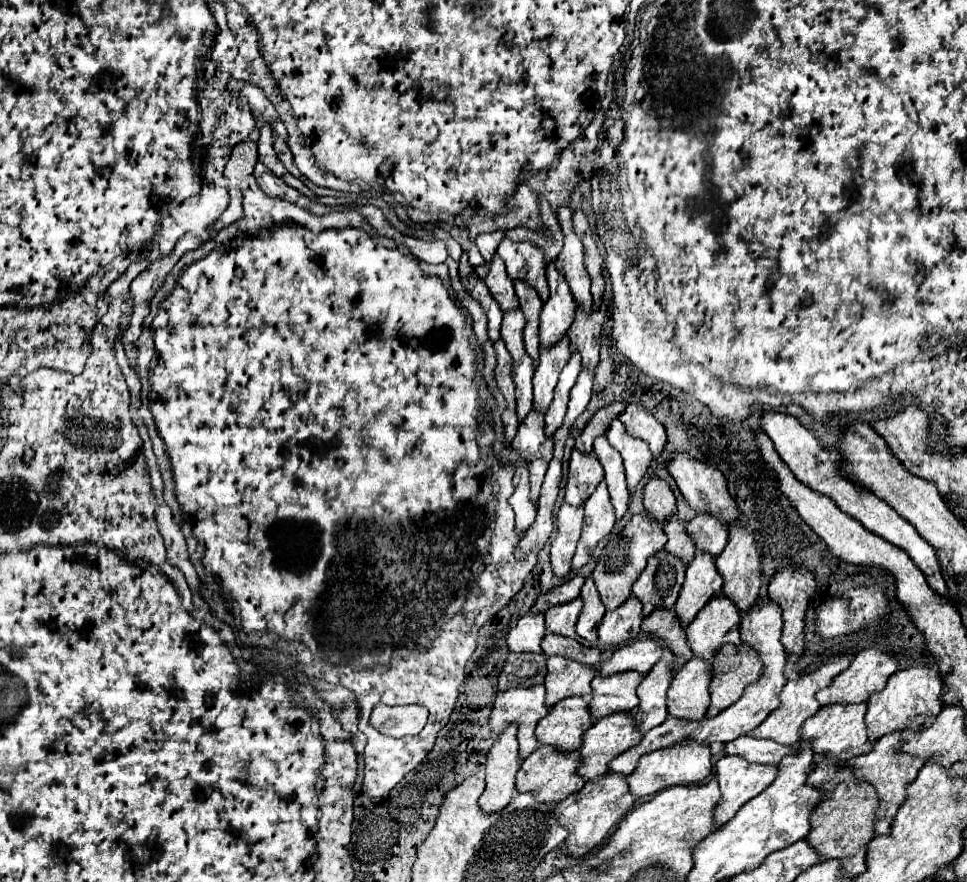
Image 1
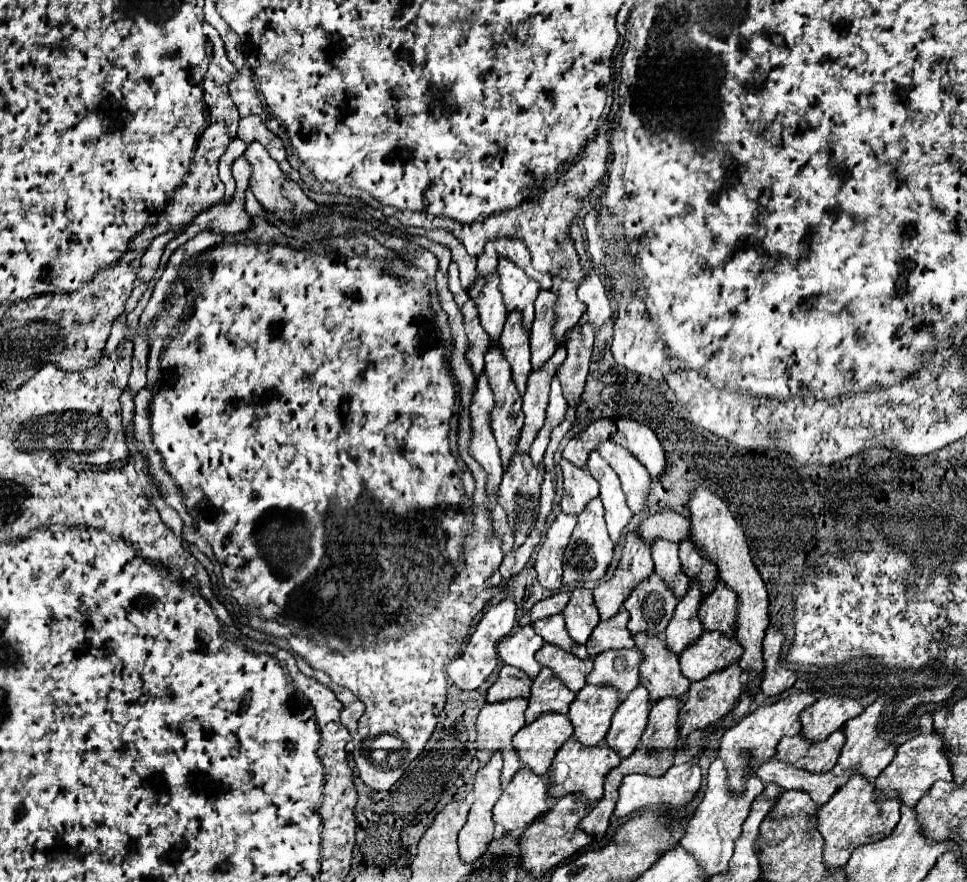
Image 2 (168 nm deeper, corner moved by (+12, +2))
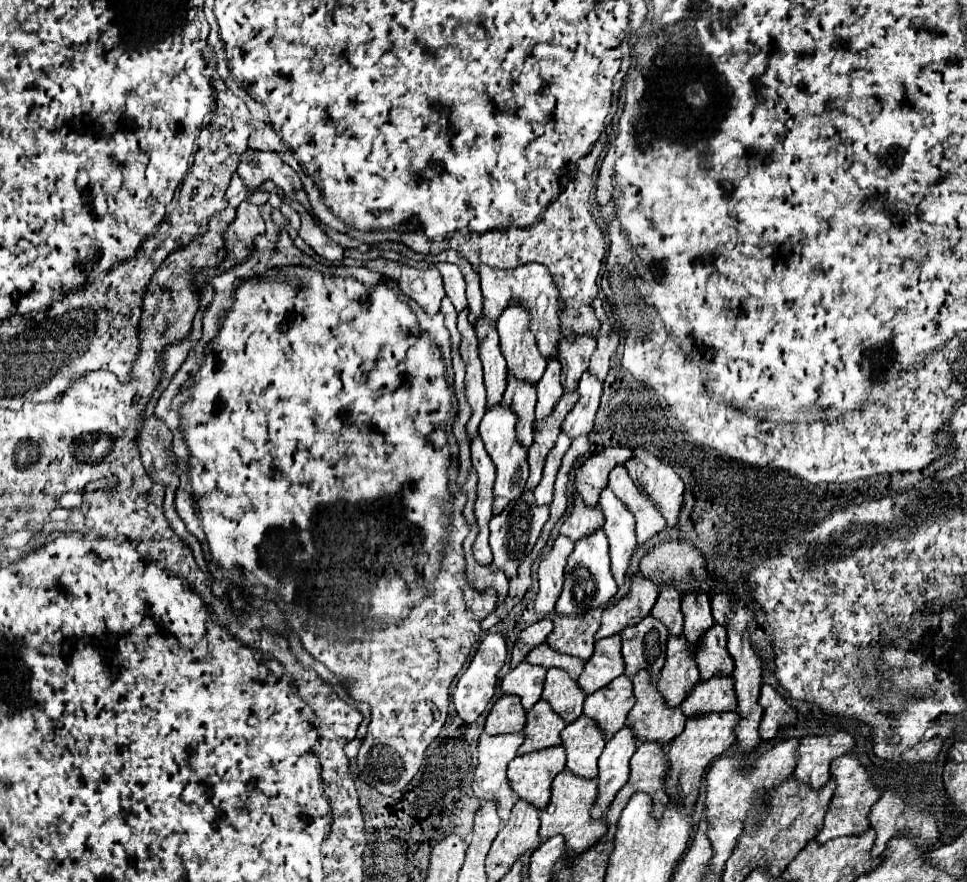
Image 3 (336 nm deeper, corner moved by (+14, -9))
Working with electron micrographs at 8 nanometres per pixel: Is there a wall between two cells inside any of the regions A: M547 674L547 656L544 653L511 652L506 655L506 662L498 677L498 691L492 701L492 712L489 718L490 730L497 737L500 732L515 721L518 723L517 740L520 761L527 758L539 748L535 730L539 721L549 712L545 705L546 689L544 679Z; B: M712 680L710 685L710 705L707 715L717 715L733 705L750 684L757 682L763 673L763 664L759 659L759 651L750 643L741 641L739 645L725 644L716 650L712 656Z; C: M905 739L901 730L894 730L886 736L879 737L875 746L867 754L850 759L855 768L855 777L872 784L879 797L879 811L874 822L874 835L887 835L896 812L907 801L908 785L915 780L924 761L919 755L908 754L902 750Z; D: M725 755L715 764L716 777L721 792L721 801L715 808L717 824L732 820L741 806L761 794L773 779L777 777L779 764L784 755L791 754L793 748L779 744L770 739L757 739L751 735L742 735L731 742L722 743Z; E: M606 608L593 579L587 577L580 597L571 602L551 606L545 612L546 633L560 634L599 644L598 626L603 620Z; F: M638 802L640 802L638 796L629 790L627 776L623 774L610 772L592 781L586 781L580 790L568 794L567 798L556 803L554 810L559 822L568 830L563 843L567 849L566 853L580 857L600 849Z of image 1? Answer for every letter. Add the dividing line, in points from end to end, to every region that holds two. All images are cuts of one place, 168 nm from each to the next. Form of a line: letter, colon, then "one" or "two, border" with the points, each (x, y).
A: two, border (543, 683), (534, 683), (527, 686), (511, 685), (505, 689), (498, 690)
B: one
C: one
D: two, border (725, 755), (739, 754), (749, 761), (776, 763), (778, 765)
E: two, border (580, 597), (582, 606), (575, 624), (575, 630), (580, 636)
F: one

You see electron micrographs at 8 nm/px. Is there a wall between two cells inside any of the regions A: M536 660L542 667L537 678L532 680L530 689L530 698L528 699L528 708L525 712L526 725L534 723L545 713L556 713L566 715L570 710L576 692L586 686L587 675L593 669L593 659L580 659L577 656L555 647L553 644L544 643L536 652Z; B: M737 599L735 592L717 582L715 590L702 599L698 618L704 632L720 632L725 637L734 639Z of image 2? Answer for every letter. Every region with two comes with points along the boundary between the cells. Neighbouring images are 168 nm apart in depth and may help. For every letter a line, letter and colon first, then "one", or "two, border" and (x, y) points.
A: two, border (542, 668), (547, 668), (569, 690), (575, 693)
B: one

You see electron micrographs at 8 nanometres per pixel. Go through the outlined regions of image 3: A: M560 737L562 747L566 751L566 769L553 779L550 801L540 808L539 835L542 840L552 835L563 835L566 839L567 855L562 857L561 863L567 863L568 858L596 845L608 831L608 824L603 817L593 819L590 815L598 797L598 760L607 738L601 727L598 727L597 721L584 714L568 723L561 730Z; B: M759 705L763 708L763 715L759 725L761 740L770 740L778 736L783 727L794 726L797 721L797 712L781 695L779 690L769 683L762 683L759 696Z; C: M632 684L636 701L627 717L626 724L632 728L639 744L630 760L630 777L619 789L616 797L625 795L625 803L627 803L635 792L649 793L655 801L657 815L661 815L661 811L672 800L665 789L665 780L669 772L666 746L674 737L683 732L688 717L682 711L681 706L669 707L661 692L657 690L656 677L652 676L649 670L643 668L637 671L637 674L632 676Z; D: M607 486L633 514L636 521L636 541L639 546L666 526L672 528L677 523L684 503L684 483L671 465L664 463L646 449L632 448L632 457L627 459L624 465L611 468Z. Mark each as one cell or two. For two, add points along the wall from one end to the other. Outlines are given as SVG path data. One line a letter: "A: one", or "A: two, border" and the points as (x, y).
A: two, border (566, 768), (575, 774), (587, 778), (596, 778)
B: one
C: two, border (639, 743), (645, 740), (656, 740), (666, 745)
D: two, border (624, 465), (629, 477), (657, 507), (666, 525)

